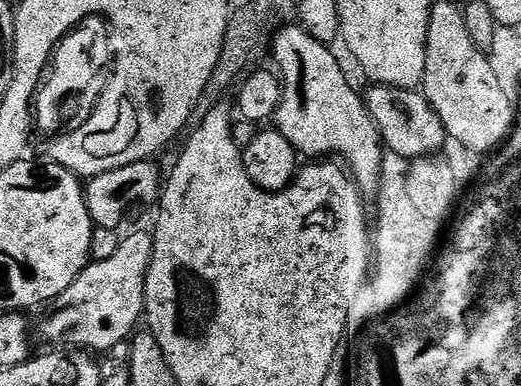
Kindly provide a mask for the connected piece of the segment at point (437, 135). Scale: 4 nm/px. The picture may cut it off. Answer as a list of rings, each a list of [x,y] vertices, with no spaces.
[[[371,84],[368,87],[368,90],[365,90],[367,110],[377,124],[386,149],[408,160],[435,156],[444,149],[443,142],[448,141],[447,130],[441,124],[435,109],[429,105],[418,89],[392,90],[390,86],[378,84]]]

